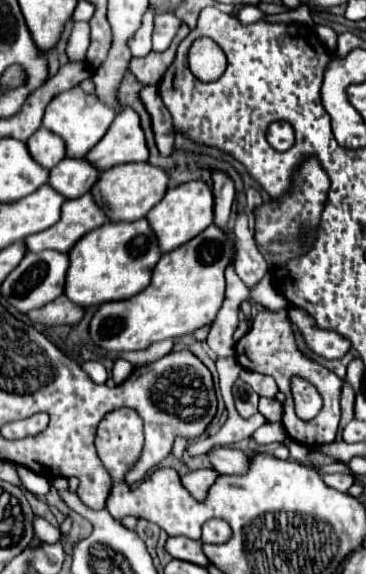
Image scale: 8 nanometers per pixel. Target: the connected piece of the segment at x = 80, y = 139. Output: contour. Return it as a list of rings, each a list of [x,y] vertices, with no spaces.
[[[76,86],[52,98],[52,102],[46,107],[42,126],[52,130],[66,142],[68,156],[82,158],[102,140],[114,118],[116,118],[116,110],[112,106],[104,104],[96,94],[86,94],[80,86]]]

